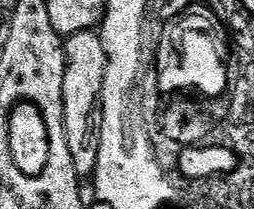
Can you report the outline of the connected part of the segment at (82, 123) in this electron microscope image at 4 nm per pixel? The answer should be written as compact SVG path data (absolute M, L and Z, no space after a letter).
M83 29L65 40L64 54L68 60L66 79L62 83L66 143L70 147L70 155L74 159L77 175L82 179L88 179L95 174L100 150L98 110L101 108L100 96L108 70L106 47L99 32Z

